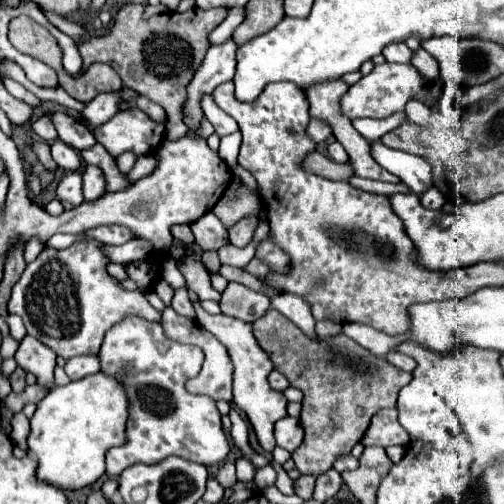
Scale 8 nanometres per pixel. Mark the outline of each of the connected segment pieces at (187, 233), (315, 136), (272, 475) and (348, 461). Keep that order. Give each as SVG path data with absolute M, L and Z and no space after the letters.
M178 224L178 226L172 226L172 236L176 236L184 246L192 244L194 242L194 234L190 230L188 224Z
M310 120L310 124L306 126L306 134L314 142L324 142L324 140L328 140L332 136L332 130L328 130L328 126L324 126L324 122Z
M270 464L264 466L264 468L260 468L260 470L256 472L256 476L254 476L254 482L256 482L258 488L272 486L272 484L276 482L276 470L274 470Z
M351 454L342 456L334 463L333 468L342 473L344 471L354 470L359 466L359 460L353 457Z

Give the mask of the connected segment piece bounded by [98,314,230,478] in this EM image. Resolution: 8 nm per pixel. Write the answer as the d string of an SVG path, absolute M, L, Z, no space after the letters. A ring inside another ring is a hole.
M126 316L118 324L114 324L102 342L102 348L98 352L100 358L100 370L112 378L116 378L120 384L124 382L124 392L128 396L128 420L126 420L126 442L122 446L110 448L106 454L106 476L118 478L120 472L136 462L142 464L156 464L168 456L180 456L184 460L200 462L200 464L218 464L226 458L230 446L226 440L226 434L220 424L220 412L216 408L216 402L208 396L196 396L186 392L184 384L188 378L194 378L200 372L200 366L204 362L204 352L198 346L180 344L172 338L168 338L160 326L160 322L148 322L140 316Z

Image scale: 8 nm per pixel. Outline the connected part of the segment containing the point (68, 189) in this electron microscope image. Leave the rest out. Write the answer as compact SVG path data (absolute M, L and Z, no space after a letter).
M74 172L74 174L66 174L56 190L58 198L68 200L72 206L80 206L82 204L82 174Z

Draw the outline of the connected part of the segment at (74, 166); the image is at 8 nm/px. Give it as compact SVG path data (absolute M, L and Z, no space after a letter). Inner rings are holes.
M56 140L54 144L52 144L52 158L54 158L54 162L60 166L60 168L64 168L64 170L78 170L78 166L80 166L80 158L78 158L78 154L76 154L76 150L74 148L68 148L64 142L60 142L60 140Z

